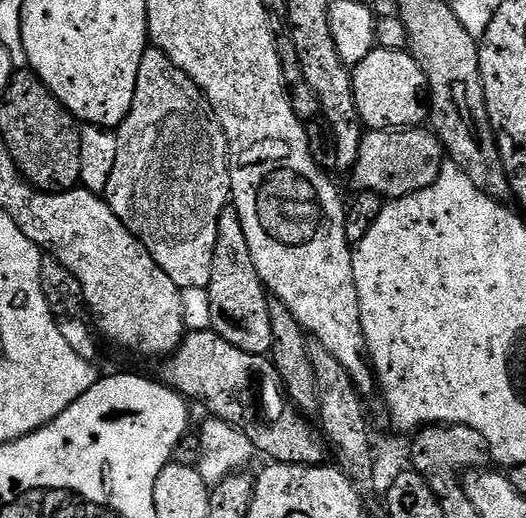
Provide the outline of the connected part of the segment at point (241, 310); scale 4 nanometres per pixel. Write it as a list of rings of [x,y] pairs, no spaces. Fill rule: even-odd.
[[[233,206],[226,207],[220,214],[208,291],[212,306],[210,328],[213,332],[220,334],[224,342],[232,342],[232,346],[240,350],[257,356],[267,355],[272,346],[272,322],[268,319],[271,297],[256,270],[256,262],[252,262],[252,250],[248,250],[248,238],[244,238],[244,226]]]

